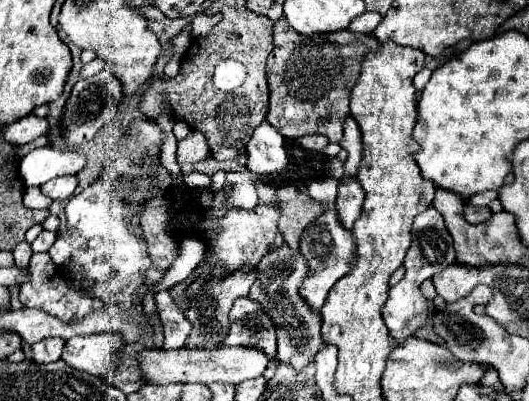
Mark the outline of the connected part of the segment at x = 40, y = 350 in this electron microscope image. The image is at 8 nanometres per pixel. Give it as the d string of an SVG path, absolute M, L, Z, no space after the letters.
M57 337L43 339L43 341L35 343L35 345L31 345L31 349L33 349L33 359L35 359L37 363L53 363L53 361L61 359L63 345L65 345L65 341L63 341L63 339L57 339Z

